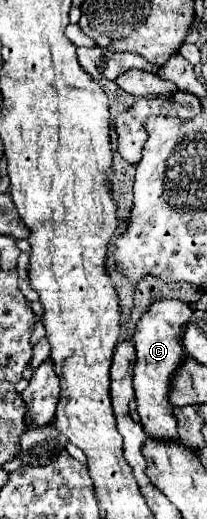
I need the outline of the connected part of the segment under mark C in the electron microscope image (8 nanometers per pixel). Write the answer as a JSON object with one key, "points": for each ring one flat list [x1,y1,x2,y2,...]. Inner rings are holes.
{"points":[[159,299,149,305,149,309,137,321,137,333,133,337,137,349,137,361,133,367,133,389,137,401,137,413,147,435,157,439,179,439,175,431,173,405,169,403,169,379,177,365,185,359,183,347,179,347,179,331,183,323,191,317,189,303,181,299]]}

